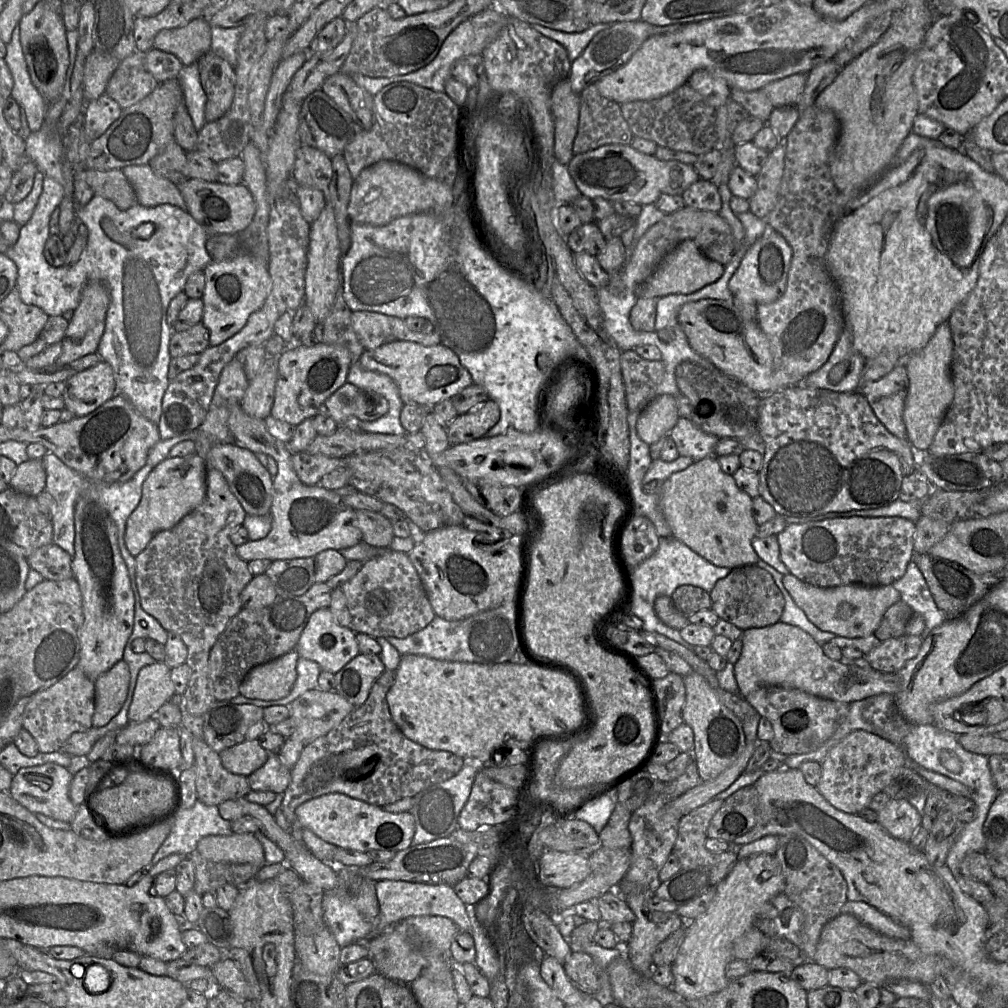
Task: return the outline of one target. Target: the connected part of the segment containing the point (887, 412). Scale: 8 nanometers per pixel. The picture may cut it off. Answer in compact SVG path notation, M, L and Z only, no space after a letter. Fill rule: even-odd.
M904 363L862 390L878 420L891 434L903 440L908 440L903 419L907 389L908 377Z

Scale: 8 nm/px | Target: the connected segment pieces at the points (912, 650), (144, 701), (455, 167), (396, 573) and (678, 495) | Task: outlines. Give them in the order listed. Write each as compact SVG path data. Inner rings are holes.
M903 635L881 642L863 657L880 672L897 674L919 652L923 638Z
M164 662L142 667L128 710L130 723L138 723L154 717L158 709L175 694L170 670Z
M403 81L389 84L374 95L375 122L369 130L358 133L345 147L343 155L348 169L357 178L361 171L382 160L397 161L408 165L428 178L444 182L453 187L460 173L465 150L466 112L445 92Z
M394 550L363 562L352 579L333 590L329 609L340 625L374 638L406 638L436 617L408 554Z
M716 456L695 461L686 469L673 473L660 489L660 509L672 531L672 536L682 541L694 552L719 567L737 568L756 564L760 560L752 547L758 526L752 515L752 498L739 489L732 475L724 473Z

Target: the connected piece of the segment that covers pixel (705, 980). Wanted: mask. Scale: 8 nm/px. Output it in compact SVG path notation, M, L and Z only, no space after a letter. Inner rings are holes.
M758 854L746 859L738 859L726 878L717 885L715 896L707 910L694 920L686 921L684 940L675 960L670 965L674 977L672 990L686 999L697 999L723 990L730 982L725 975L725 969L733 960L734 941L755 926L758 909L776 895L783 893L784 887L781 865L775 855Z

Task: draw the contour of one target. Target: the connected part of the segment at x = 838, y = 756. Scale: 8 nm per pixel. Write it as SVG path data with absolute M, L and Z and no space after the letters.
M855 730L833 746L821 764L821 779L817 790L836 809L857 815L868 808L872 798L891 782L891 780L906 765L905 751L890 741L864 730Z

